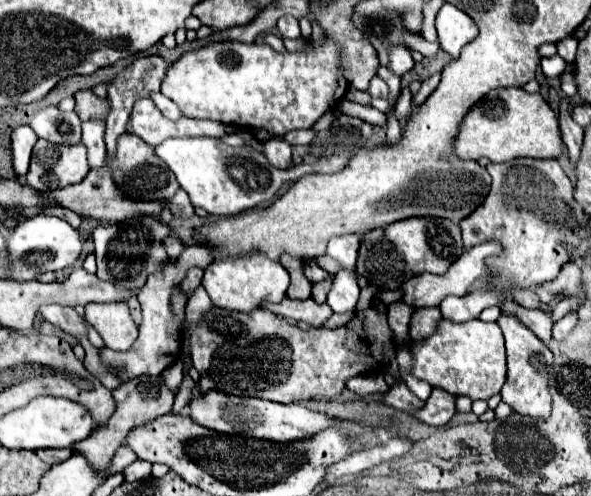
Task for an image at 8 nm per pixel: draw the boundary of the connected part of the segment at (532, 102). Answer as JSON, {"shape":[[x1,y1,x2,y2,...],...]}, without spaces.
{"shape":[[493,89,477,101,463,117,457,137,453,139,453,155,461,159,487,157,493,163,511,161,517,157,551,159,561,155,559,121,541,93,527,93,525,89]]}

